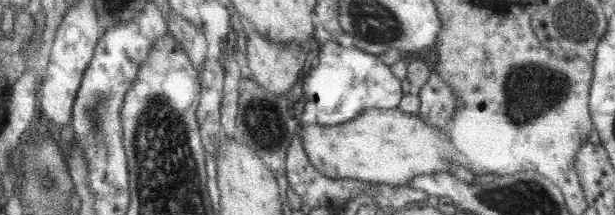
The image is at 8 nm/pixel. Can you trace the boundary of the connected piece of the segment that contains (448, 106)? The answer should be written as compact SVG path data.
M431 71L425 84L412 92L415 92L420 99L419 109L415 114L421 117L421 121L427 125L442 129L444 124L449 121L449 117L455 113L458 97L454 95L450 85L441 81L437 71Z

